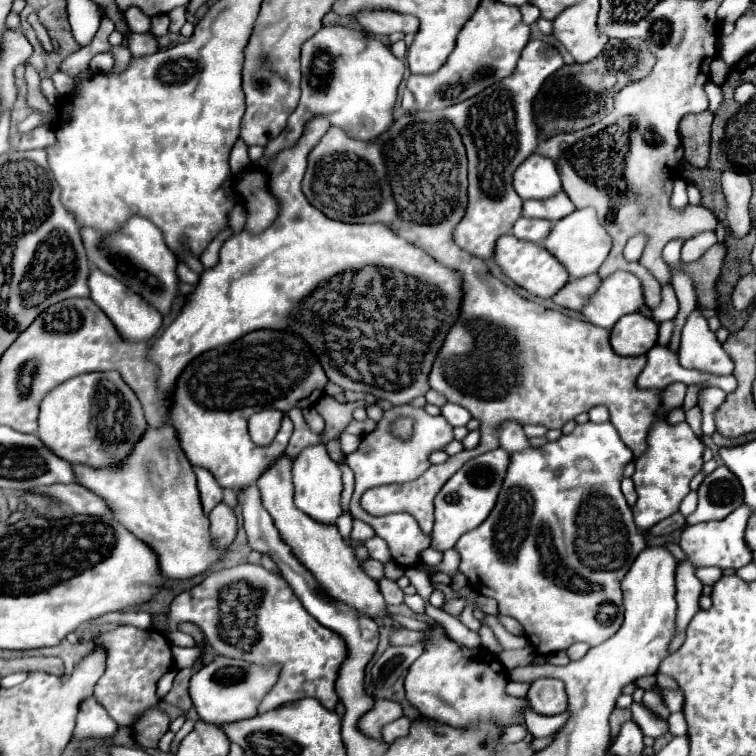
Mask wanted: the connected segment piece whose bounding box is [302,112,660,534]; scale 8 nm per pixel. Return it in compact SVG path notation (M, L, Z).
M418 112L412 116L404 116L392 124L388 132L384 132L376 140L354 140L342 128L332 126L316 148L308 156L308 170L302 180L302 192L306 200L324 212L332 220L348 222L348 224L370 224L382 222L392 228L398 236L408 240L410 244L422 248L428 256L432 256L438 264L456 270L462 274L464 292L460 302L460 314L452 328L448 330L442 348L438 350L428 384L432 390L444 394L448 402L464 406L474 418L482 422L480 444L474 450L460 452L450 456L444 464L430 466L424 476L408 484L392 484L380 486L364 492L362 506L366 512L382 516L392 512L408 512L412 514L420 528L428 534L434 524L434 496L446 484L446 480L470 458L476 458L484 452L498 448L496 428L500 422L512 418L522 426L526 424L542 424L546 428L562 428L566 420L576 418L580 412L588 412L594 406L606 406L610 412L610 422L618 430L622 442L640 456L646 448L646 432L656 418L656 410L660 406L660 390L636 390L636 376L642 372L646 364L646 356L624 358L616 356L610 348L610 332L604 328L596 328L588 322L568 318L558 310L546 310L544 306L524 300L510 286L492 278L486 264L468 256L462 248L458 248L452 240L452 228L462 220L466 210L466 188L468 188L468 170L466 170L466 152L460 140L460 134L448 120L436 118L430 112Z

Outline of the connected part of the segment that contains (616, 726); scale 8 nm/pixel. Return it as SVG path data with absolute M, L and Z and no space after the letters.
M614 708L614 712L612 712L612 716L610 716L610 728L612 728L612 738L616 738L618 736L618 732L620 732L620 726L624 724L624 722L628 722L630 720L630 710L628 708Z

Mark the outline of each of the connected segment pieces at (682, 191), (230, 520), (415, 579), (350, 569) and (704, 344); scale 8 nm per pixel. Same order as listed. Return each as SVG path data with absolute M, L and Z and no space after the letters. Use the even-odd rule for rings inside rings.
M676 180L674 182L674 194L672 194L672 206L682 208L688 204L688 196L686 196L686 182L684 180Z
M222 502L210 512L210 536L216 548L228 548L236 538L236 514Z
M416 568L406 570L404 576L410 580L410 584L418 590L420 596L424 596L426 600L430 598L430 594L432 594L432 590L434 590L434 588L430 586L430 576L426 576L424 572L420 572L420 570L416 570Z
M280 456L276 464L272 464L272 468L268 468L258 480L258 488L262 492L262 504L272 516L282 540L292 548L292 554L314 576L316 584L328 598L338 600L372 620L388 616L384 596L380 594L380 586L376 584L374 578L370 578L364 572L360 558L356 556L354 548L340 536L338 528L318 524L304 512L294 508L294 500L292 500L294 488L292 488L290 468L292 468L290 460L286 456Z
M696 308L682 330L682 342L678 350L678 360L684 368L712 372L712 374L732 374L734 364L722 350L716 334L708 328L708 320Z

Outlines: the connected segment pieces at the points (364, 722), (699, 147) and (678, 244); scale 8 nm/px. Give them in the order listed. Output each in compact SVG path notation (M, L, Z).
M376 700L374 708L370 712L366 712L360 720L358 720L358 730L362 734L366 734L368 738L374 740L382 740L382 728L388 722L394 722L402 716L402 708L398 702L390 702L390 700Z
M702 112L702 114L690 114L690 128L680 128L684 158L696 168L708 166L710 124L712 124L712 112Z
M672 240L666 244L666 248L664 248L666 264L670 264L674 268L680 264L680 248L682 248L682 240Z

